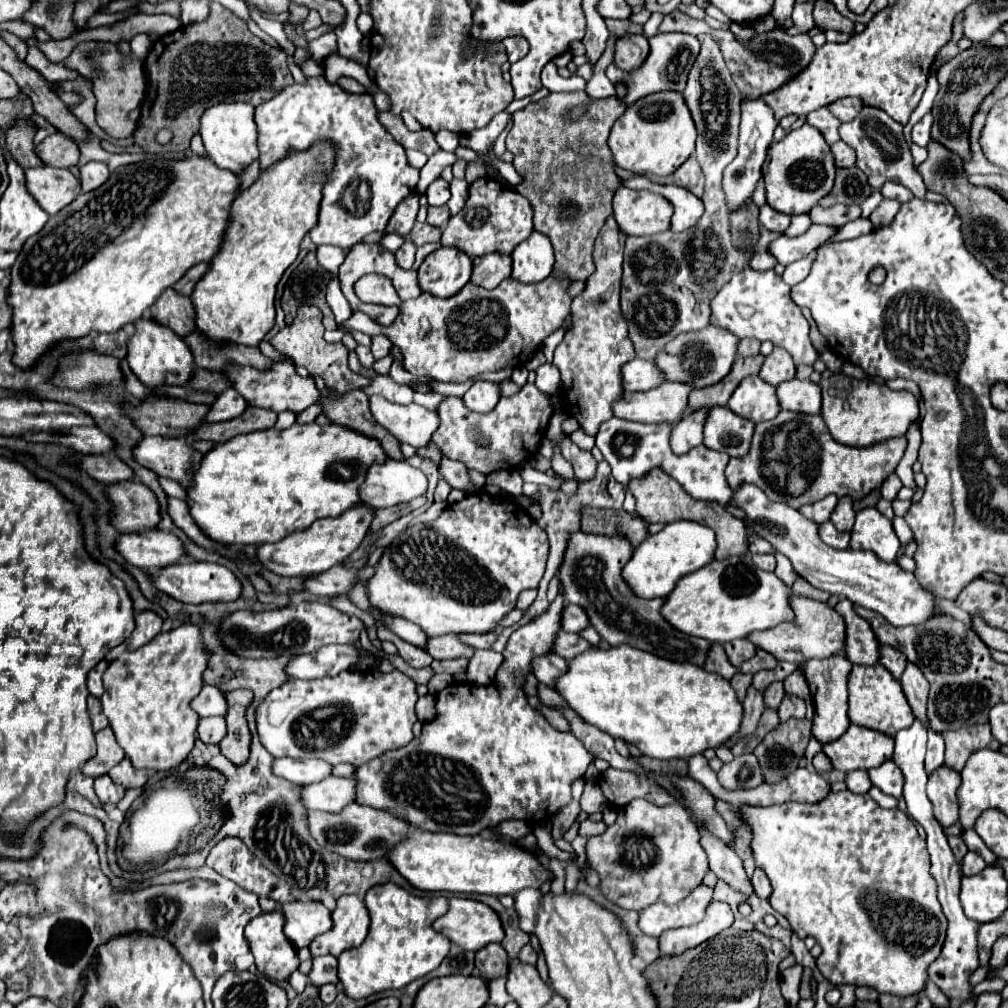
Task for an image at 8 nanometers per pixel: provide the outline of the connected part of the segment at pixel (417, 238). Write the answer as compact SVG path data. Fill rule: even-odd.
M416 222L410 232L410 238L416 246L424 246L428 242L440 242L440 236L442 236L440 228L434 228L430 224L420 224L420 222Z

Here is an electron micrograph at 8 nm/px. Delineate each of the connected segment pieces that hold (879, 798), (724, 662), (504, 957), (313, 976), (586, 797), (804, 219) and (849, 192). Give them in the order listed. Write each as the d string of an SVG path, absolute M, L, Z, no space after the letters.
M876 786L870 788L870 796L872 796L882 808L896 808L896 806L898 806L898 800L896 800L896 798L886 796L886 794L884 794L880 788L876 788Z
M712 644L712 646L710 646L708 658L706 658L706 662L704 662L704 670L716 672L716 674L720 674L720 676L726 678L726 680L730 680L730 678L738 672L738 669L728 662L728 656L724 654L722 644Z
M494 942L494 944L488 944L476 952L476 968L488 980L506 976L508 966L510 966L510 960L508 960L508 954L502 948L502 944Z
M318 956L314 958L314 966L308 974L310 982L314 986L324 986L324 984L338 984L338 974L336 974L336 964L338 960L334 956Z
M586 782L584 786L584 794L580 798L580 806L586 814L592 814L592 812L602 812L602 806L604 806L604 794L600 790L600 786L596 782Z
M808 214L792 216L792 224L790 224L790 228L786 230L786 234L788 234L788 236L798 236L798 234L806 232L810 226L812 226L812 220L810 220Z
M838 168L836 170L834 188L832 188L832 192L826 198L820 200L820 206L826 206L828 208L828 206L834 206L838 202L842 202L842 204L862 204L870 196L870 192L872 192L872 188L868 186L862 170L858 170L858 168Z

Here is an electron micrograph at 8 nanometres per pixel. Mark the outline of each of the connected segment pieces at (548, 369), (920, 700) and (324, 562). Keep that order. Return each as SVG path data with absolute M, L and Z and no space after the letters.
M544 364L536 370L536 388L548 396L554 396L560 390L560 372L554 364Z
M908 662L902 678L900 678L902 690L912 706L914 716L924 718L926 716L926 700L928 700L928 680L924 674L920 674L920 668L912 662Z
M362 502L356 508L346 510L338 518L316 520L310 528L306 528L302 532L294 532L294 534L282 538L280 542L262 544L258 548L258 560L280 576L312 576L312 574L330 570L332 566L346 560L354 550L358 550L358 546L368 536L372 514L376 514L376 508L364 506L364 502Z

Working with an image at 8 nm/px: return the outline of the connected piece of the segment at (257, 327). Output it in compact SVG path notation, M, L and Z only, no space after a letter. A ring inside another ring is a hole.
M320 140L316 142L316 146L310 146L308 150L296 150L296 154L288 154L288 158L274 162L272 166L268 166L268 170L260 172L260 178L250 188L238 194L238 198L232 204L224 244L220 252L212 258L210 270L204 274L204 278L196 284L192 292L192 302L196 306L196 326L202 334L212 338L212 342L220 344L232 340L246 346L258 346L258 342L272 330L276 316L276 286L284 270L296 260L302 238L308 234L308 230L312 230L312 226L316 226L322 188L328 180L328 174L332 172L334 160L336 150L332 142Z

